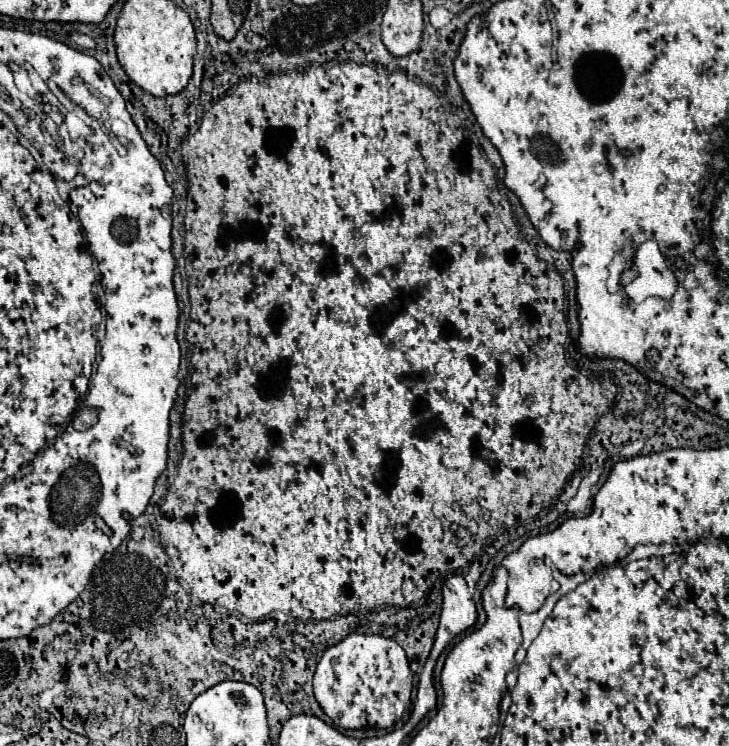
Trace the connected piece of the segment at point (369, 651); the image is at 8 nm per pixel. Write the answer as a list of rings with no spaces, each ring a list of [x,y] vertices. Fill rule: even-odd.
[[[350,633],[322,655],[314,673],[314,697],[338,727],[388,729],[402,717],[410,703],[412,679],[406,653],[394,639]]]

